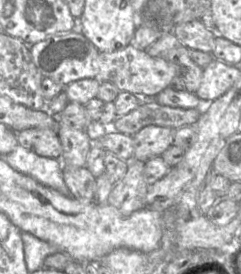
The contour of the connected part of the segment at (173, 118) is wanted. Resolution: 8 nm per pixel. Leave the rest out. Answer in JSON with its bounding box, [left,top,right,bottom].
[109,99,202,136]

